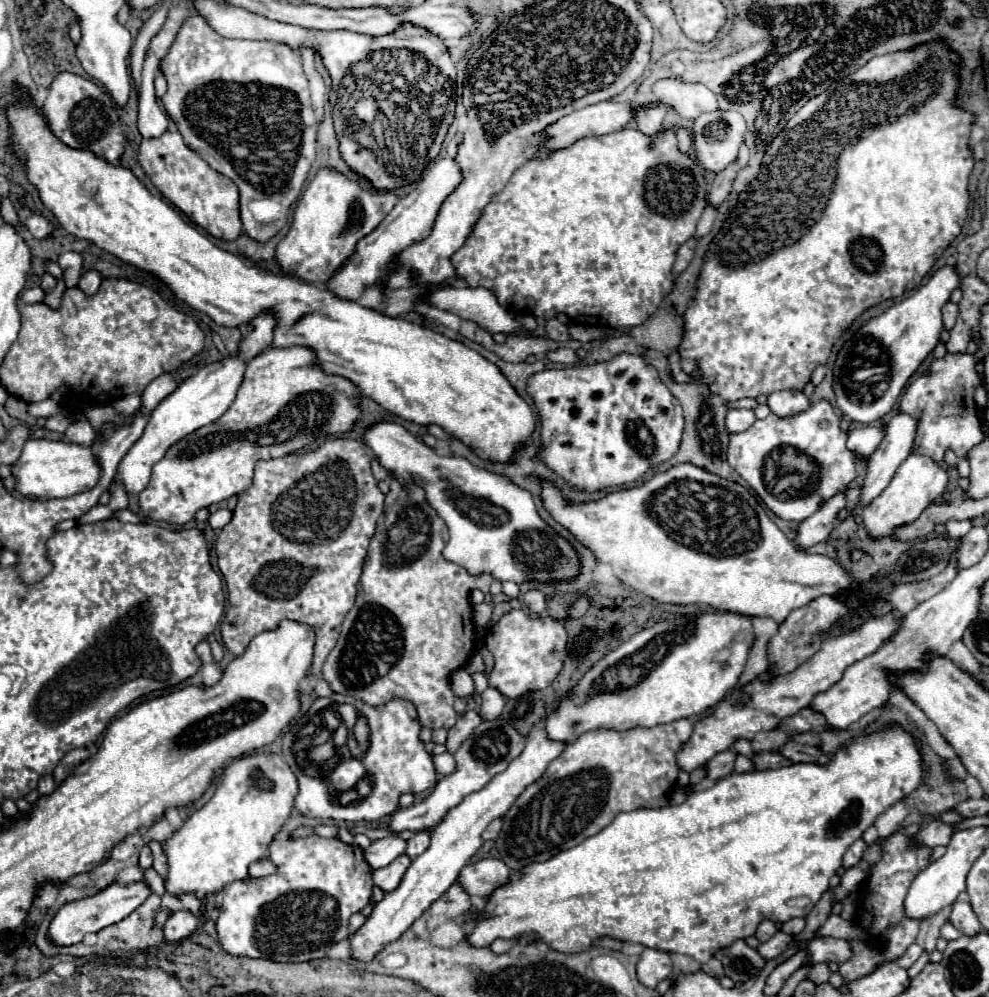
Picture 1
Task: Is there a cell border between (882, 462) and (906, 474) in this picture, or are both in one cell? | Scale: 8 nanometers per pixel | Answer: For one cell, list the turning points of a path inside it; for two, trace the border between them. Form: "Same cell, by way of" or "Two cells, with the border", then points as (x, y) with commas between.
Two cells, with the border (860, 509), (883, 492), (883, 489), (893, 479), (893, 475), (895, 475), (899, 465), (912, 452)

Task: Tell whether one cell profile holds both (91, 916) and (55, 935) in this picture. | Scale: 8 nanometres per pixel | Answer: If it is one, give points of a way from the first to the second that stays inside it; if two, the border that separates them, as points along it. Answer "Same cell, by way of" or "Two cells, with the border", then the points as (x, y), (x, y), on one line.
Same cell, by way of (76, 915)

